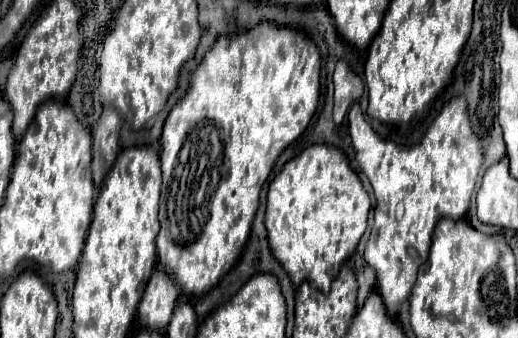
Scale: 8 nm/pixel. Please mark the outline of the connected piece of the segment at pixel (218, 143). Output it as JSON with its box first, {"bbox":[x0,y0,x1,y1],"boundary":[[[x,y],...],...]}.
{"bbox":[158,21,320,297],"boundary":[[[260,21],[252,29],[216,37],[200,65],[190,73],[186,95],[172,107],[162,129],[162,199],[158,263],[174,275],[180,289],[200,297],[236,263],[258,209],[260,189],[278,155],[306,129],[320,97],[320,53],[304,31]]]}

